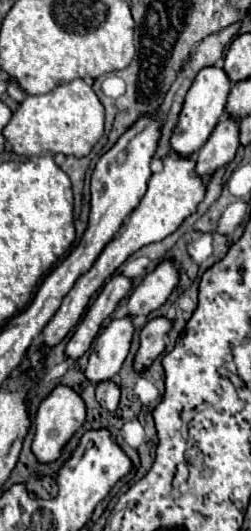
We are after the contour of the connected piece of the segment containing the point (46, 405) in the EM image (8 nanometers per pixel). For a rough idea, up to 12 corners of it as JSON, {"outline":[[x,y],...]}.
{"outline":[[56,386],[36,412],[32,452],[52,462],[86,418],[82,396]]}

